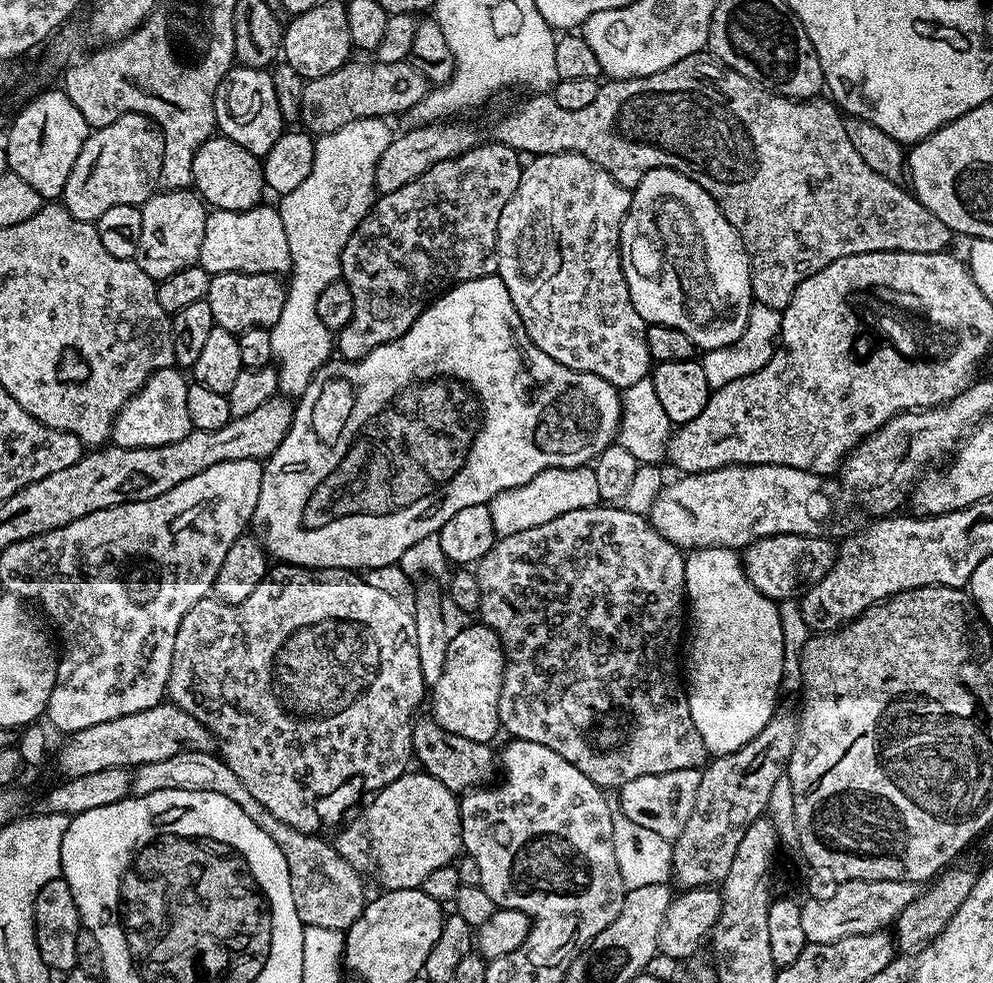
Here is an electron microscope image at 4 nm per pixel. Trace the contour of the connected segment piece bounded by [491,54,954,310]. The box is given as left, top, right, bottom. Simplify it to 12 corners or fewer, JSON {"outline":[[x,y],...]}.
{"outline":[[704,54],[532,97],[491,139],[623,188],[698,182],[755,303],[954,234],[874,174],[831,99]]}

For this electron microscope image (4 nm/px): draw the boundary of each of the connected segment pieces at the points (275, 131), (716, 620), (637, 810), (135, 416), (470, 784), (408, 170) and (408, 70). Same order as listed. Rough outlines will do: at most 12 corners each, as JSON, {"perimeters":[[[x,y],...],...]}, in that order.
{"perimeters":[[[234,66],[219,135],[263,158],[286,128],[271,71]],[[687,553],[690,718],[713,757],[778,711],[777,601]],[[701,769],[643,775],[619,789],[621,815],[674,840]],[[155,372],[116,415],[111,443],[153,448],[193,431],[189,381]],[[412,725],[415,763],[457,794],[493,783],[488,742]],[[423,123],[393,135],[376,191],[402,190],[430,166],[476,147],[468,124]],[[349,59],[305,83],[299,123],[411,113],[430,91],[408,60]]]}

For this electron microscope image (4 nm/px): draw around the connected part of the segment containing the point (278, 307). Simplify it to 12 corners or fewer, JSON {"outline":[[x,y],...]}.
{"outline":[[217,272],[207,301],[215,327],[271,330],[285,281]]}

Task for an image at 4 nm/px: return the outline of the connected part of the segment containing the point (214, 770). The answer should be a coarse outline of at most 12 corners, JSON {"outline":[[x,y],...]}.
{"outline":[[212,752],[132,772],[131,795],[226,794],[282,850],[298,918],[344,932],[365,877],[331,843],[274,818]]}

